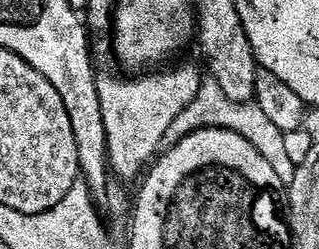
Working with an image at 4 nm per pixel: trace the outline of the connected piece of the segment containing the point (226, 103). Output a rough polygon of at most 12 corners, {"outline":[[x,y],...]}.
{"outline":[[218,83],[172,121],[166,143],[209,127],[237,131],[283,181],[296,165],[257,101],[237,103]]}

